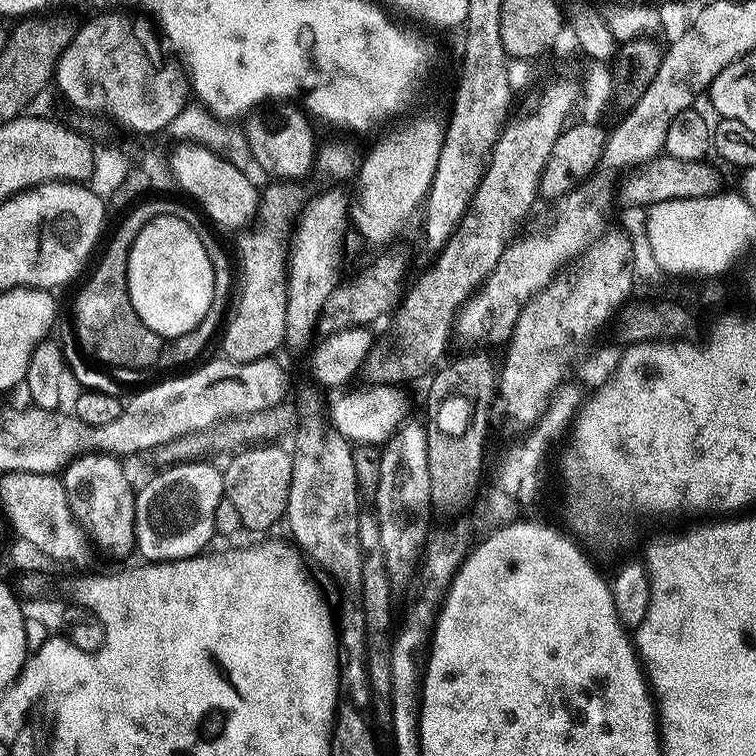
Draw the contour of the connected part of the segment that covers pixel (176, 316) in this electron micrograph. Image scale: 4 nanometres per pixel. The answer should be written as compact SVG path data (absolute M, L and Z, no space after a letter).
M179 214L159 216L132 239L126 299L149 333L171 338L194 330L214 299L212 254Z

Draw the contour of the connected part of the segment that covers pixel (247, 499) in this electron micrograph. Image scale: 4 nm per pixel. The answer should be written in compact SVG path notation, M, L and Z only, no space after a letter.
M248 446L237 451L228 465L223 465L224 499L234 502L242 517L241 529L264 532L285 519L292 478L292 453L286 447Z

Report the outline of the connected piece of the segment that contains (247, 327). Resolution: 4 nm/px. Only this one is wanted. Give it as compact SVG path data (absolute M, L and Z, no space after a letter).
M282 182L269 184L272 185L265 192L263 189L259 193L255 219L235 233L234 256L238 261L240 297L236 300L236 309L230 312L223 325L222 336L224 334L223 355L239 364L269 359L283 344L286 344L288 334L286 298L289 249L286 245L290 240L288 220L297 219L298 204L296 208L296 192L292 189L295 187Z

